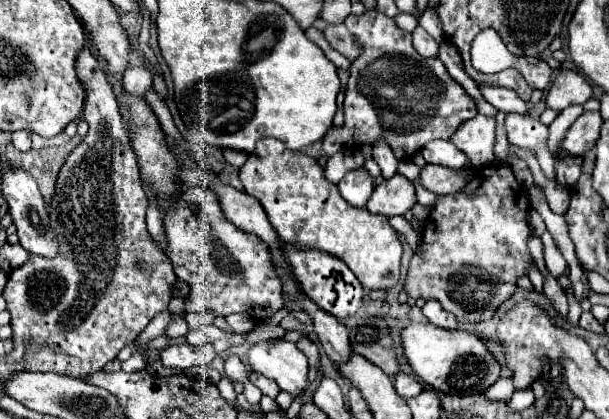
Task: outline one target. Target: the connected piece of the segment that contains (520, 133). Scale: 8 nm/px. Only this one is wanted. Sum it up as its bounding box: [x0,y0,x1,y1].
[505,113,555,179]

